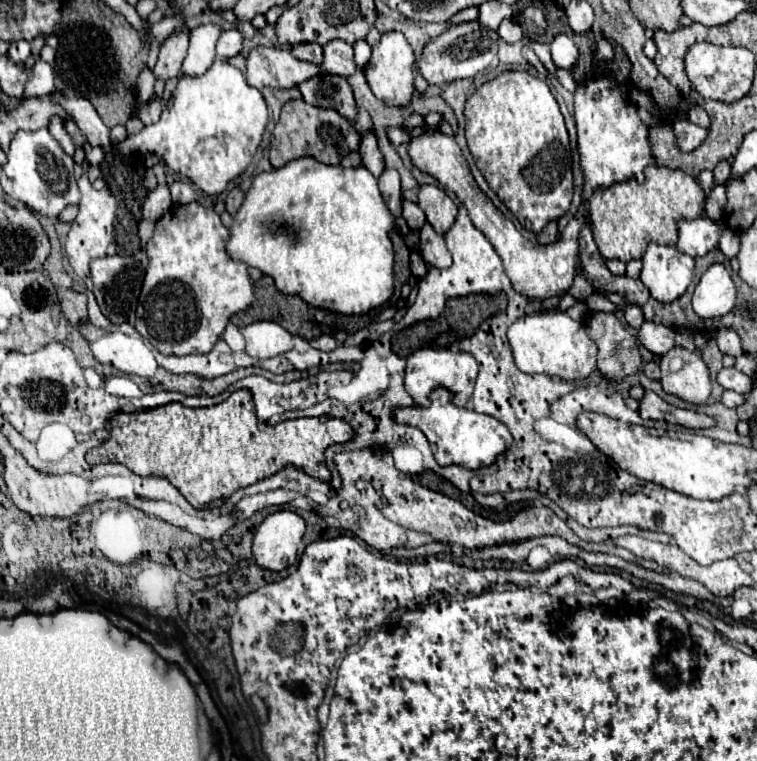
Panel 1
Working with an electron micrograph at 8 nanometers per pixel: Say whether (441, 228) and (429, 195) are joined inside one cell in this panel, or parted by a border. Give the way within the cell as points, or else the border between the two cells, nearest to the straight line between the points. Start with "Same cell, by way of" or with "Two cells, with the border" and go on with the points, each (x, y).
Same cell, by way of (444, 222)

